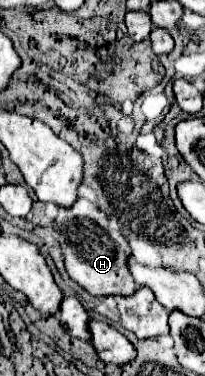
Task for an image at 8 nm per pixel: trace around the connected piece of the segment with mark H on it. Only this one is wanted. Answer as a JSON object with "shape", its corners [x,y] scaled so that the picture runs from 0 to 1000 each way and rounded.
{"shape":[[[380,527],[332,553],[283,553],[263,612],[302,617],[302,676],[332,734],[459,787],[605,787],[663,771],[663,755],[615,713],[634,654],[576,612],[527,606],[527,580],[449,537]]]}

